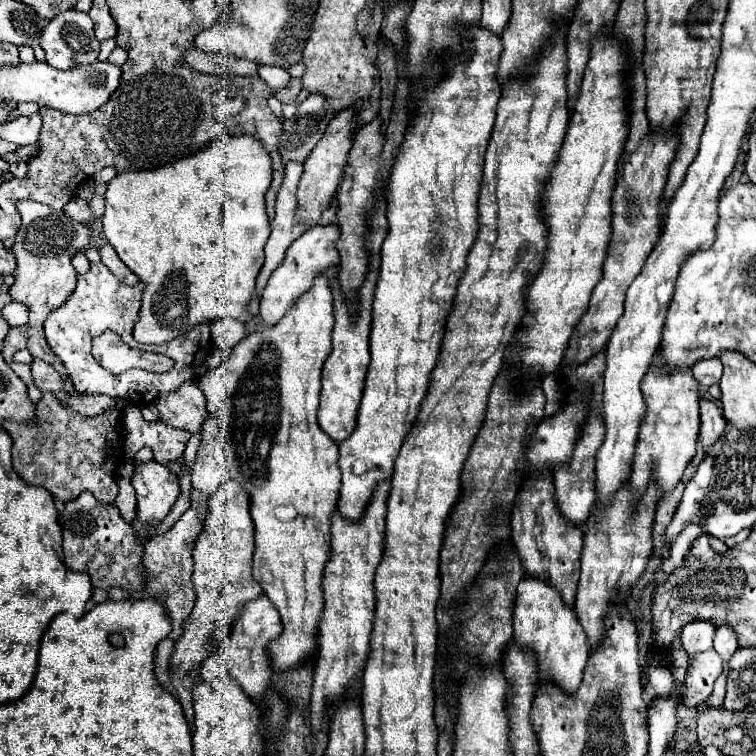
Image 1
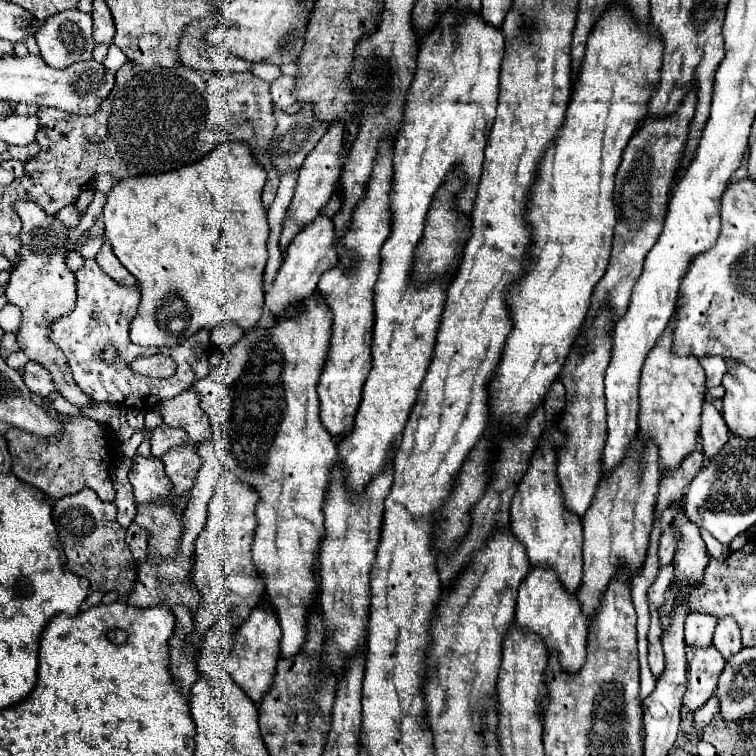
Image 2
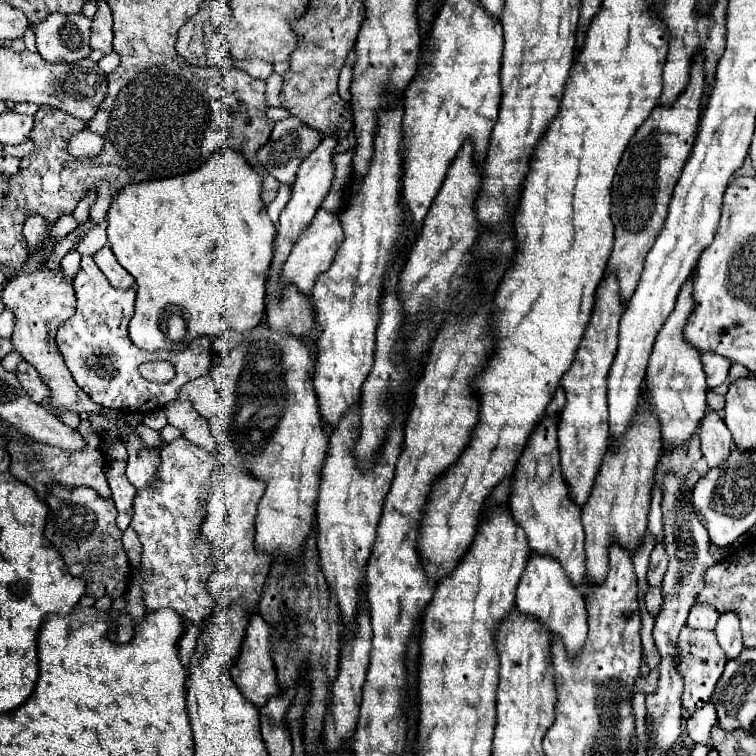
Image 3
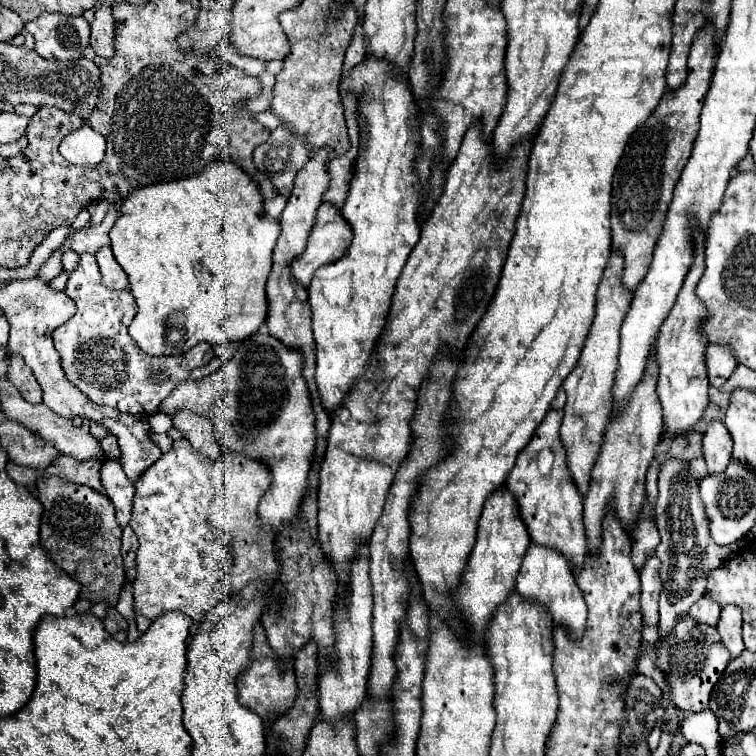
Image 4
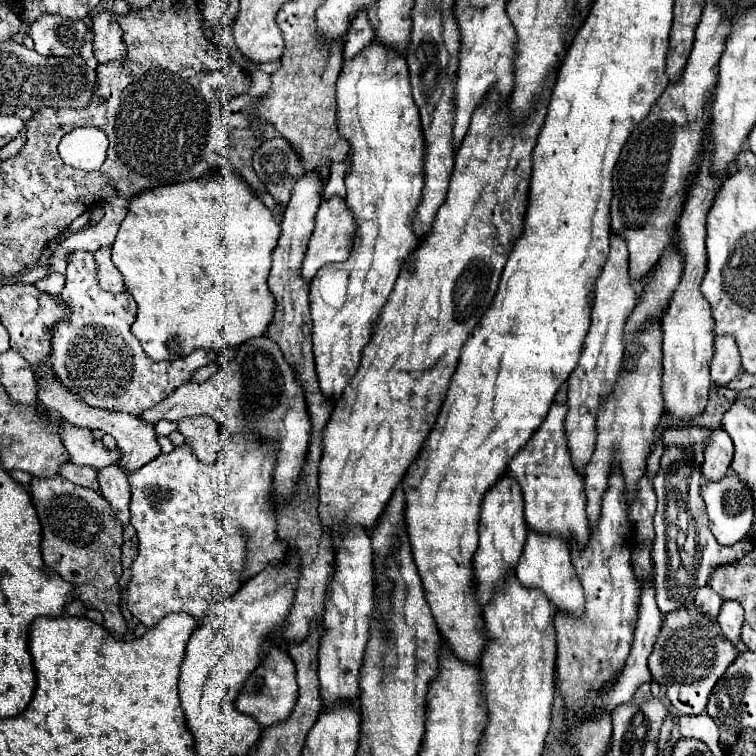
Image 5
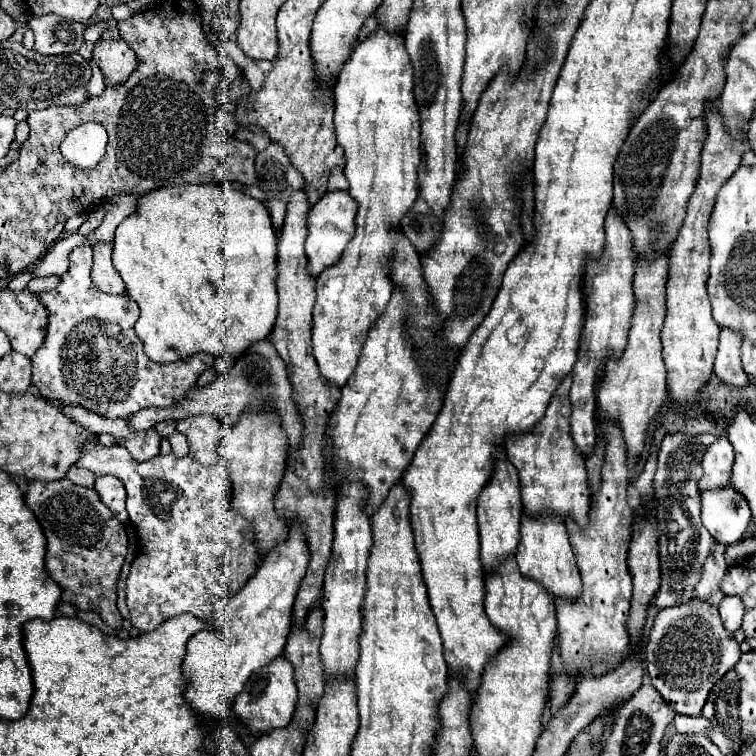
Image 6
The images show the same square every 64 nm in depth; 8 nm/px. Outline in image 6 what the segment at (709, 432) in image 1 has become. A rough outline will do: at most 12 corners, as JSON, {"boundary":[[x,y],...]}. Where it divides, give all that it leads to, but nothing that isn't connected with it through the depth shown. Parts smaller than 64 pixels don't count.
{"boundary":[[722,434],[702,458],[698,490],[718,490],[730,480],[734,450]]}

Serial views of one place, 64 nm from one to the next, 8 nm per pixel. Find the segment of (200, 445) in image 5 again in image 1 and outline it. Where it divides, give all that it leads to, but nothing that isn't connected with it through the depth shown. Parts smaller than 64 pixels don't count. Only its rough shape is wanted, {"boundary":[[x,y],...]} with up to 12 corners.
{"boundary":[[196,380],[156,400],[160,420],[196,434],[208,416]]}

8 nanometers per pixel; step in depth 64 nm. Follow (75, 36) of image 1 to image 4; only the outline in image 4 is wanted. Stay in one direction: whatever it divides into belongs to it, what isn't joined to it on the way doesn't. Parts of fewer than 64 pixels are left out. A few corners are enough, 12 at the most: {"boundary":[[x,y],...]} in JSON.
{"boundary":[[42,14],[26,24],[44,58],[80,58],[90,24]]}

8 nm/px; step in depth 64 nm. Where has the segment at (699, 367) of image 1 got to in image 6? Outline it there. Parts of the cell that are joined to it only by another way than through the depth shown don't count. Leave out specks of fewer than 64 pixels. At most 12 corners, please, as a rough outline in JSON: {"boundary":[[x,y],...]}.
{"boundary":[[722,328],[714,374],[732,386],[746,386],[742,334]]}

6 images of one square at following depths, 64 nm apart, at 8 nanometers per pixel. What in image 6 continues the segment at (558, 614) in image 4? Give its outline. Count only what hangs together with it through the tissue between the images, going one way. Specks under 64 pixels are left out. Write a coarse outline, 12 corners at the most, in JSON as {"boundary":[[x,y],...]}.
{"boundary":[[522,514],[522,576],[576,600],[580,574],[562,518]]}

